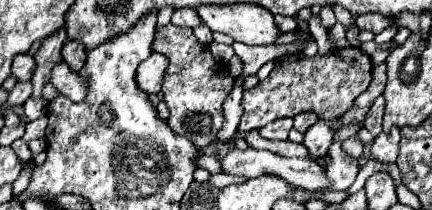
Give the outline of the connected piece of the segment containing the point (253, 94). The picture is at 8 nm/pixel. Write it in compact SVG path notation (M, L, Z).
M348 47L344 51L334 51L328 55L316 54L307 57L303 53L285 55L276 59L272 73L260 81L256 87L244 91L242 107L244 115L240 119L238 133L244 135L250 129L260 129L266 123L282 117L294 117L304 111L312 111L318 119L330 121L342 117L356 97L368 89L372 81L372 61L362 49Z

